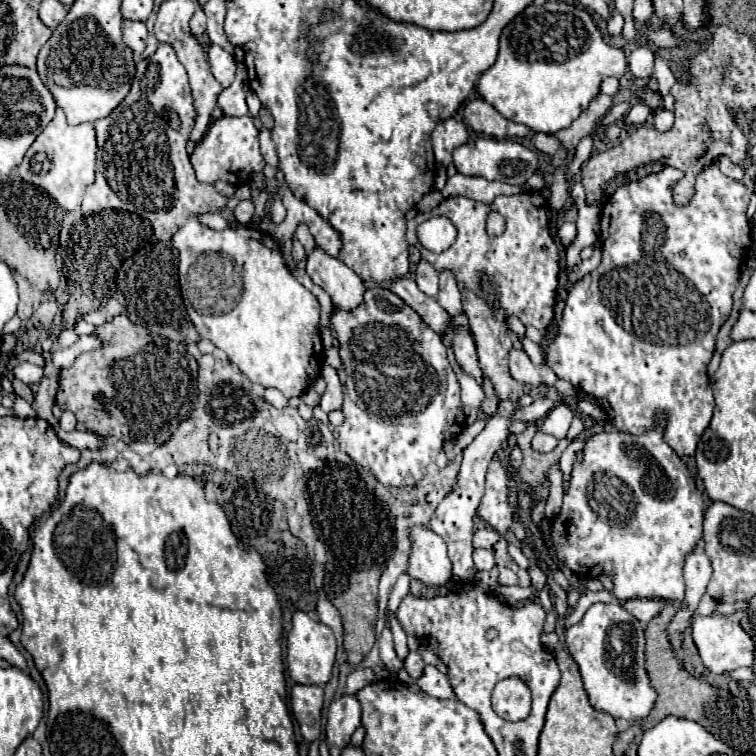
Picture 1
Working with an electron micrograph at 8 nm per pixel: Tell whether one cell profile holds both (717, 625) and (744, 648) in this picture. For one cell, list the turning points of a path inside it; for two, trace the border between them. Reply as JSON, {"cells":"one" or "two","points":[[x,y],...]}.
{"cells":"one","points":[[729,640]]}

